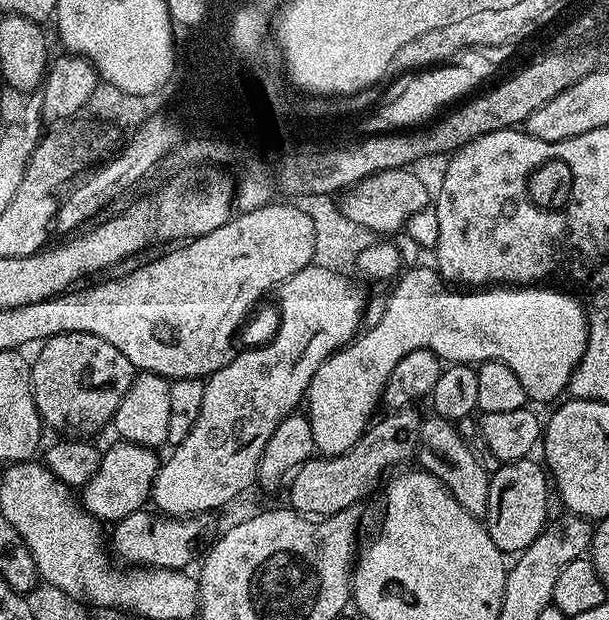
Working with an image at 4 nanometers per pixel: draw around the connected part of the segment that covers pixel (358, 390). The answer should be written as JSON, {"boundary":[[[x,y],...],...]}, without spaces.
{"boundary":[[[432,265],[413,266],[408,270],[409,267],[396,279],[397,287],[390,292],[381,319],[369,331],[366,329],[358,333],[349,345],[319,364],[319,372],[311,376],[307,391],[307,417],[311,424],[314,447],[322,455],[347,452],[365,435],[371,419],[378,413],[377,405],[382,405],[385,385],[395,364],[416,350],[430,350],[438,356],[446,356],[453,350],[452,361],[457,364],[505,362],[507,368],[519,376],[519,384],[523,384],[526,399],[533,401],[534,398],[537,402],[549,402],[557,397],[560,399],[569,389],[569,381],[579,360],[583,360],[589,339],[589,320],[586,309],[582,305],[580,307],[569,295],[559,290],[549,290],[553,288],[545,284],[450,288]]]}

